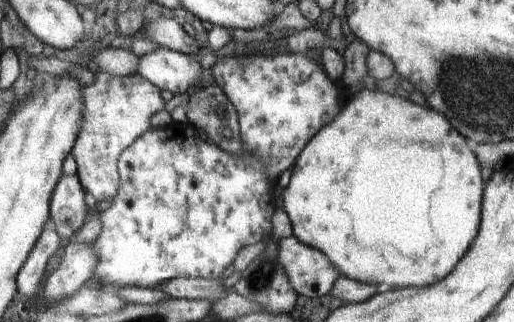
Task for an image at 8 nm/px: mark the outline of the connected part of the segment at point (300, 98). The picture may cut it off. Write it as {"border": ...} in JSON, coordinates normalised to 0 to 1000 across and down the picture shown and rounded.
{"border":[[[564,161],[560,171],[537,171],[537,177],[494,168],[490,174],[475,171],[424,183],[424,189],[412,202],[411,230],[420,261],[424,261],[424,270],[436,280],[436,289],[444,298],[444,307],[447,307],[447,320],[461,339],[467,432],[471,450],[475,450],[475,481],[455,488],[455,481],[432,469],[424,450],[416,450],[416,444],[409,438],[397,438],[397,432],[385,422],[385,401],[368,379],[362,385],[335,379],[325,391],[304,394],[286,407],[276,425],[268,425],[261,444],[245,457],[228,500],[228,525],[233,550],[230,599],[216,630],[195,643],[195,686],[200,693],[200,717],[195,717],[191,742],[179,755],[179,773],[183,773],[183,792],[187,792],[191,817],[187,817],[183,842],[179,842],[179,857],[173,860],[169,888],[222,910],[222,904],[233,898],[233,891],[305,901],[315,879],[335,873],[335,866],[350,866],[350,860],[420,866],[432,857],[432,842],[436,842],[444,823],[455,817],[455,804],[459,804],[459,792],[463,792],[467,773],[494,761],[525,736],[529,705],[527,674],[537,649],[531,590],[541,565],[539,556],[551,531],[556,531],[560,519],[568,519],[568,512],[574,509],[576,491],[584,481],[595,444],[599,444],[630,388],[638,388],[665,342],[665,329],[661,332],[663,289],[658,289],[658,264],[661,255],[642,245],[634,217],[626,211],[626,199],[611,189],[611,183],[603,183],[595,168],[572,161]]]}

